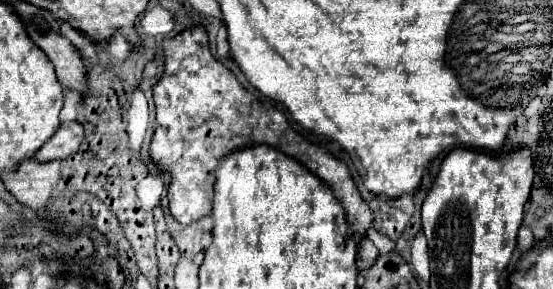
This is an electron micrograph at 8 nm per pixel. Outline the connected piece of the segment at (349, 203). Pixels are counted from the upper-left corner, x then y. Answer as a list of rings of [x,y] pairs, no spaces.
[[[203,26],[185,28],[175,38],[163,40],[163,52],[165,72],[153,86],[157,126],[149,146],[149,158],[171,178],[169,210],[177,222],[191,224],[211,214],[213,170],[217,168],[219,158],[245,144],[271,144],[303,162],[313,174],[325,180],[341,200],[349,222],[353,222],[351,232],[359,236],[367,234],[373,226],[373,214],[359,196],[349,168],[335,160],[327,150],[315,148],[303,136],[295,134],[279,110],[261,108],[261,102],[239,84],[233,72],[211,56],[207,30]]]

